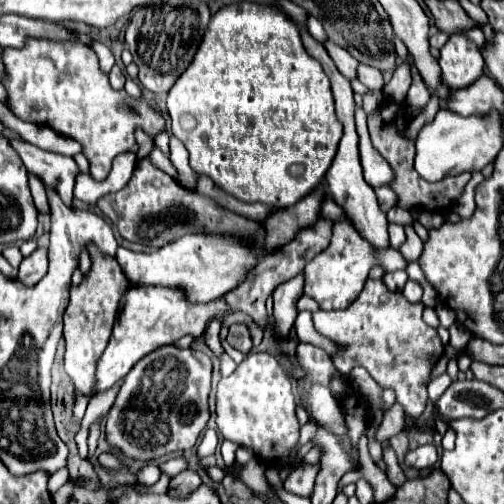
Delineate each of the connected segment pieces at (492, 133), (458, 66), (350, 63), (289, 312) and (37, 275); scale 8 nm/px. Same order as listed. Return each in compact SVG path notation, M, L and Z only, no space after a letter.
M440 108L432 122L428 122L416 138L414 170L428 182L444 180L446 176L458 176L466 170L478 172L490 164L502 148L502 122L496 112L486 118L460 116L452 110Z
M452 34L448 38L448 42L440 48L438 62L442 78L454 90L474 84L484 72L484 58L478 46L464 34Z
M326 40L324 46L326 46L330 58L334 60L336 68L338 68L348 80L356 80L356 78L358 78L358 72L356 72L356 68L358 68L358 60L352 58L344 48L338 48L336 44L332 44L330 40Z
M298 274L296 278L288 280L286 284L280 284L272 298L274 298L274 324L272 324L272 334L276 338L288 338L290 330L294 326L296 320L296 302L302 296L302 284L304 278L302 274Z
M38 248L34 254L22 260L18 268L18 280L26 286L36 286L40 278L46 274L48 268L48 258L46 258L46 248Z

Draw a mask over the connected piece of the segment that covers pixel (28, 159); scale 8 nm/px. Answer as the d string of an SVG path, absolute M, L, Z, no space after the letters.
M10 140L10 142L14 144L14 150L20 154L28 172L38 180L42 180L46 188L54 190L70 206L74 180L80 174L80 168L74 162L74 158L42 150L24 140Z

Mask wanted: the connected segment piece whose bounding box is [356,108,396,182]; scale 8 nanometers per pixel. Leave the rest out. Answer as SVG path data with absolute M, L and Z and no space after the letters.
M362 108L356 110L356 130L360 136L360 158L362 158L362 168L364 168L364 178L366 182L390 182L394 180L394 170L384 160L384 156L372 146L368 126L366 126L366 112Z

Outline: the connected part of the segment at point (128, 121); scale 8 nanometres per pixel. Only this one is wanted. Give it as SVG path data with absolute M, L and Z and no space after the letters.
M38 44L20 50L4 50L2 60L6 66L6 80L2 84L8 90L12 112L26 122L46 124L62 136L76 140L90 162L92 178L104 180L118 154L138 154L140 144L136 142L136 130L146 132L152 140L160 132L166 132L162 112L152 108L144 96L132 98L124 90L116 92L110 86L108 74L100 70L98 56L92 48L82 48L82 44L54 44L44 54L42 62L42 48Z

